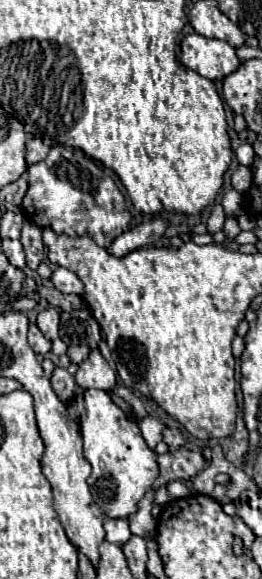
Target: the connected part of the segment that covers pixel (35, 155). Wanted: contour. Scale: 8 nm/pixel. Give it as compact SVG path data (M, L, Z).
M29 137L27 141L27 163L39 163L47 157L49 147L39 137Z

